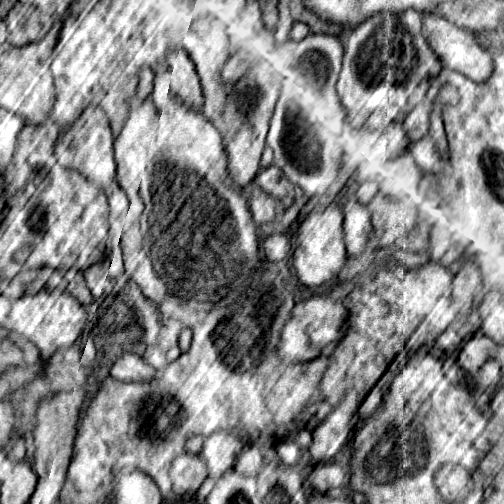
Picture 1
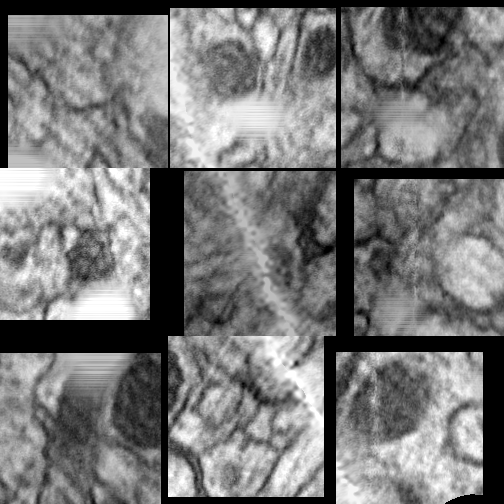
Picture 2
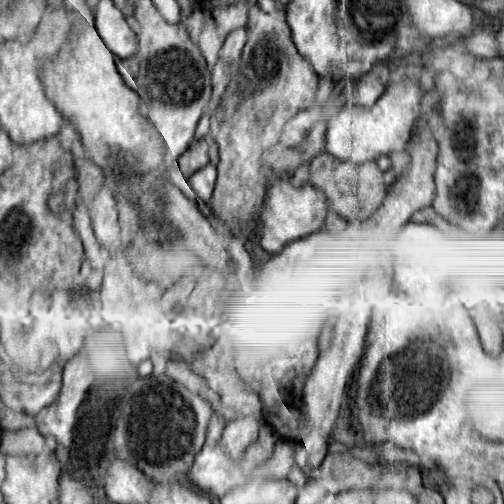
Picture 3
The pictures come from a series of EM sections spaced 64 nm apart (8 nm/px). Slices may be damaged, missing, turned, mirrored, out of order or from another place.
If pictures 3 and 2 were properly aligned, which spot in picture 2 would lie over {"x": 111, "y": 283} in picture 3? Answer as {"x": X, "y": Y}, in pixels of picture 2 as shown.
{"x": 121, "y": 225}

